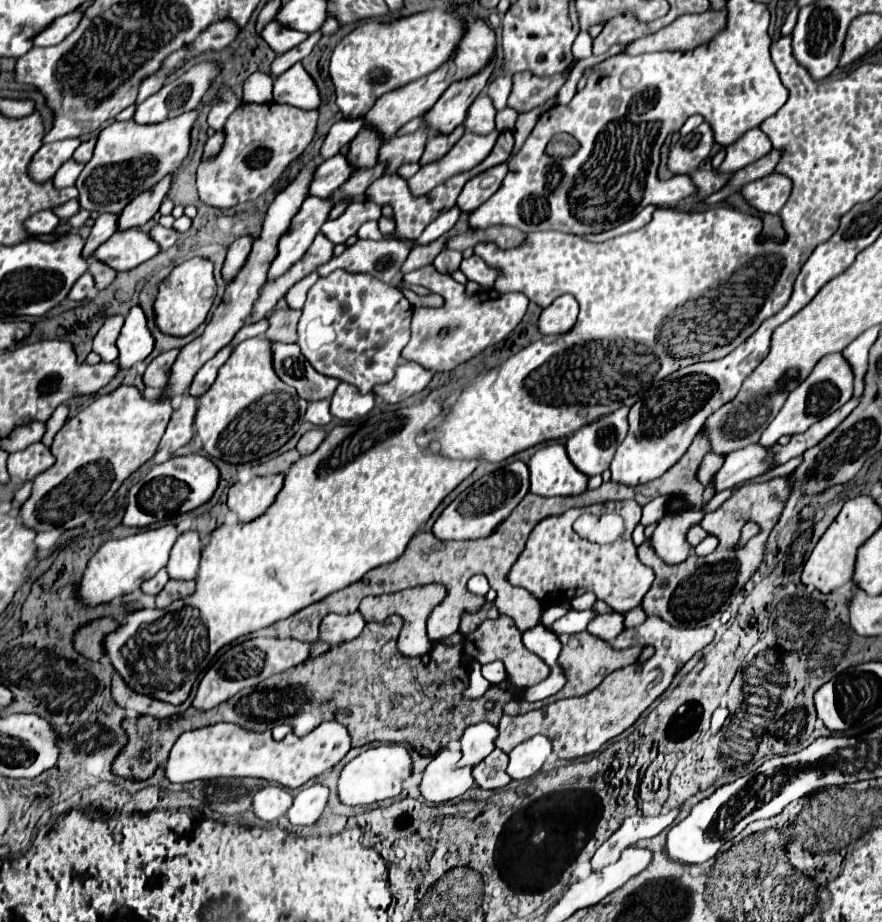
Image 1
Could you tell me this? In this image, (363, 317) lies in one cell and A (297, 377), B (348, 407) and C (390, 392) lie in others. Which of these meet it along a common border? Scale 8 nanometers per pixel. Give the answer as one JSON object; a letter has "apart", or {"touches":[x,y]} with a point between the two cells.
{"A":{"touches":[313,366]},"B":{"touches":[355,387]},"C":{"touches":[388,380]}}

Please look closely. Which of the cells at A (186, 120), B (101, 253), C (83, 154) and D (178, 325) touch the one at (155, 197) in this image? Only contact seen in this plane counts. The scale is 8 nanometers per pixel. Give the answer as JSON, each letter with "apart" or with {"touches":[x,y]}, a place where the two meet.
{"A":{"touches":[143,191]},"B":{"touches":[129,228]},"C":"apart","D":"apart"}

